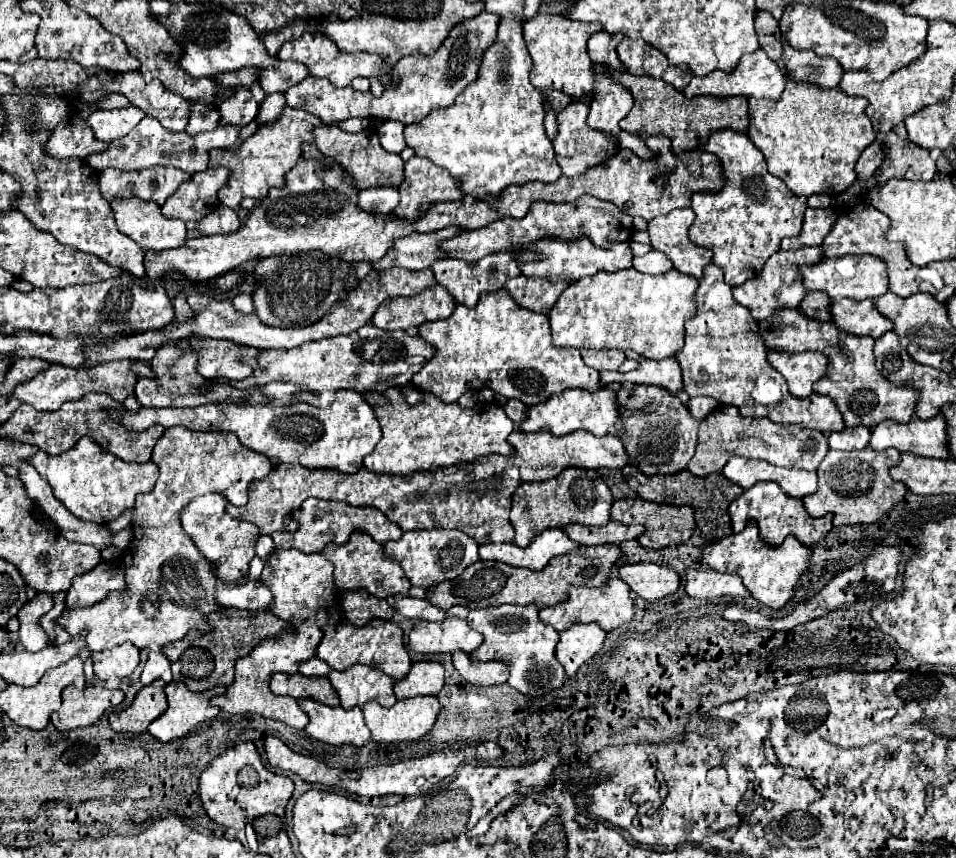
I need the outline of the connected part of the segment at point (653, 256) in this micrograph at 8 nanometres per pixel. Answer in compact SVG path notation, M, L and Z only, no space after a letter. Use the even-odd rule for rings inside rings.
M651 251L645 257L633 257L633 267L641 273L659 275L659 273L665 273L667 269L673 269L673 263L669 261L667 255L659 253L659 251Z

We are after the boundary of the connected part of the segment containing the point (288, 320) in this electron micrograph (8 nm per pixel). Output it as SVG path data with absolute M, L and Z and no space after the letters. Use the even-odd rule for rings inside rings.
M297 253L297 255L281 255L281 257L265 257L255 263L255 291L253 305L257 317L271 327L307 327L317 323L323 315L331 311L337 299L343 297L343 277L347 277L349 265L343 259L323 257L323 253Z

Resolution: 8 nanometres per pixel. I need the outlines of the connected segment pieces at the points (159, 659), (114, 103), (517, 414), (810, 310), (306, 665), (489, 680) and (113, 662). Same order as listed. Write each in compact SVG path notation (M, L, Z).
M151 651L151 653L149 653L149 659L147 659L147 663L145 663L145 669L143 669L143 673L141 673L141 683L143 683L143 685L149 685L151 681L167 675L169 667L171 667L171 665L169 665L169 659L167 659L161 651Z
M111 95L111 97L103 97L103 101L99 101L99 109L119 109L119 107L127 107L129 101L123 95Z
M509 399L507 401L507 405L503 407L505 409L505 413L515 421L515 423L519 423L519 421L523 421L523 411L525 411L525 405L521 403L521 401L517 401L517 399Z
M807 293L807 297L799 305L799 313L805 313L805 317L811 317L815 321L829 321L829 297L825 293Z
M313 657L311 661L299 663L299 673L303 673L303 675L327 675L329 671L331 671L331 667L317 657Z
M453 653L453 665L461 677L473 685L501 685L507 681L507 665L503 661L471 661L467 653Z
M123 643L115 649L93 653L95 677L107 681L109 677L129 677L139 665L139 649L131 643Z

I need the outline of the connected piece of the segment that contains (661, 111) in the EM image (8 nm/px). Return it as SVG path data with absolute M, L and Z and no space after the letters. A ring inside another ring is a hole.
M615 73L615 81L627 85L631 95L635 95L633 113L629 113L621 125L623 131L641 131L647 135L665 135L671 139L675 153L683 153L689 149L701 147L709 133L715 129L733 129L745 133L749 127L747 115L747 97L691 97L687 99L673 85L667 85L659 79L631 75L631 73Z

